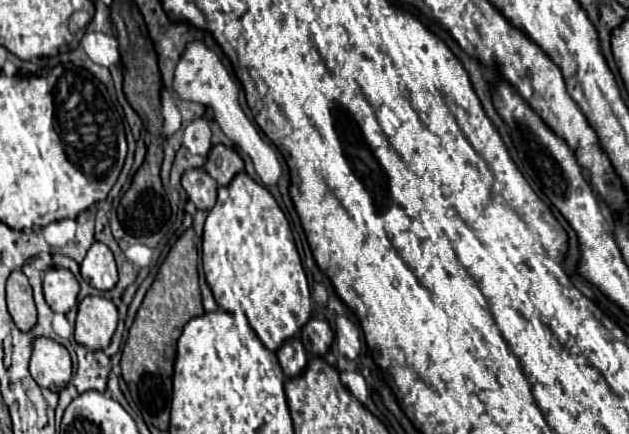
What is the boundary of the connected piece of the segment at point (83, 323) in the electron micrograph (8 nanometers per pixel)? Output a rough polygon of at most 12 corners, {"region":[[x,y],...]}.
{"region":[[111,299],[79,301],[75,341],[105,349],[117,329]]}

